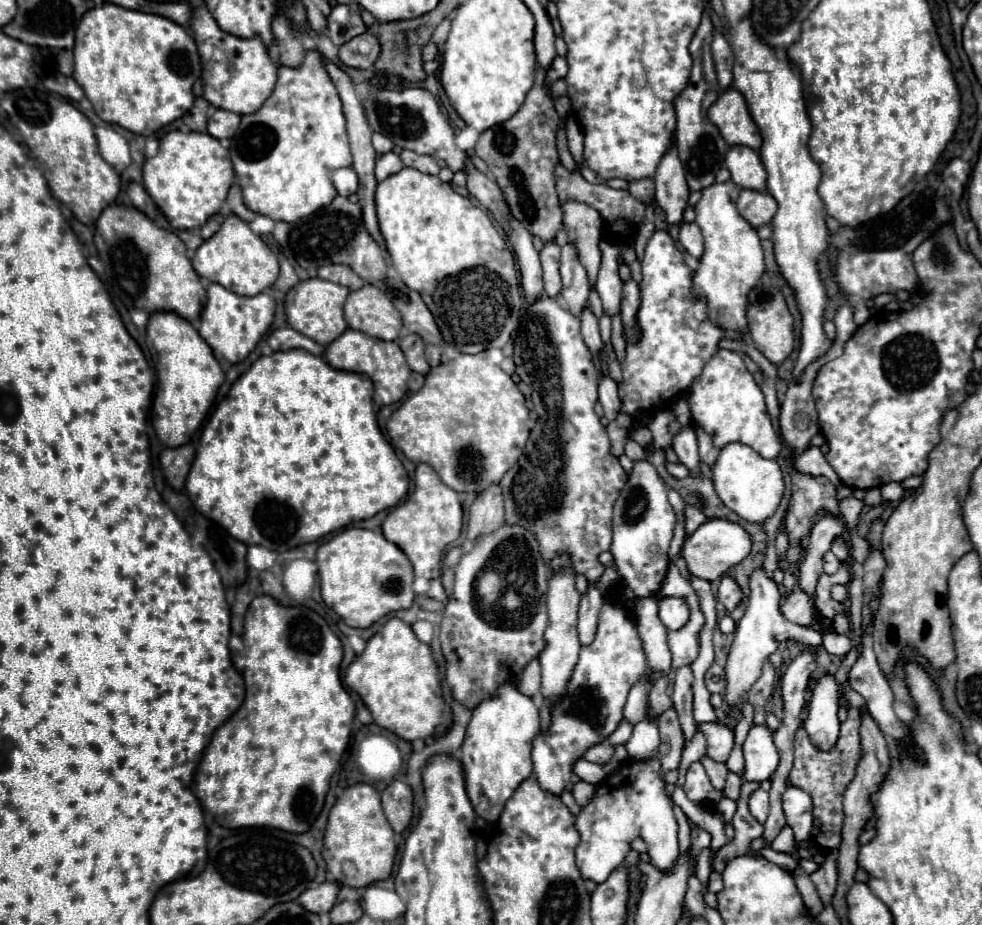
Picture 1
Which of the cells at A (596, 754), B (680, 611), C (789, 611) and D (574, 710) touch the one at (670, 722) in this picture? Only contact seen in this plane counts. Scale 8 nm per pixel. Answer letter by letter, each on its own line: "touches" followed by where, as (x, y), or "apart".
A: apart
B: apart
C: apart
D: apart

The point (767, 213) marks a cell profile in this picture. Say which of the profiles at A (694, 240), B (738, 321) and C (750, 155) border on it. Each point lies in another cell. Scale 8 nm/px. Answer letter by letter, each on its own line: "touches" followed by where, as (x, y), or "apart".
A: apart
B: touches (743, 216)
C: touches (752, 189)

